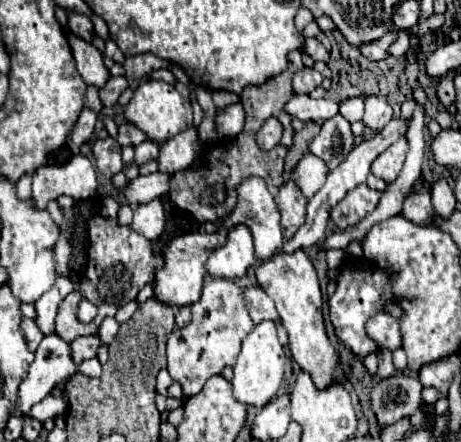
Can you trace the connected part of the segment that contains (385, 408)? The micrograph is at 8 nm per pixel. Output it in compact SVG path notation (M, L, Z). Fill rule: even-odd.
M393 376L393 378L379 382L371 392L371 410L375 412L377 422L383 426L389 426L389 424L397 422L399 418L411 416L417 410L417 406L421 404L421 390L423 390L421 382L411 376Z

